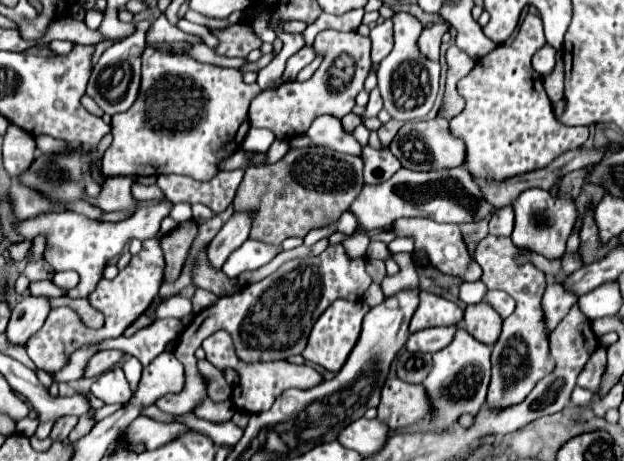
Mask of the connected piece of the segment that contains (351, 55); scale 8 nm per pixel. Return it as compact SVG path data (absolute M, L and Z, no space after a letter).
M322 30L314 40L316 56L322 56L320 68L306 82L282 82L276 90L264 90L250 104L250 124L254 128L268 128L278 140L290 140L306 134L312 120L320 114L332 114L336 118L346 116L354 108L356 94L364 88L372 60L370 38L358 32Z

